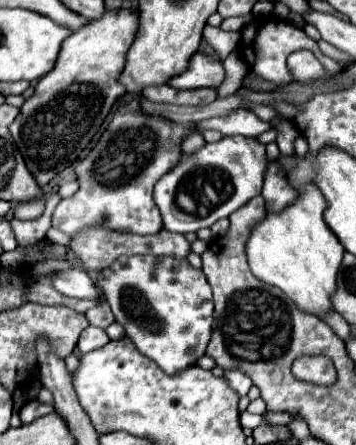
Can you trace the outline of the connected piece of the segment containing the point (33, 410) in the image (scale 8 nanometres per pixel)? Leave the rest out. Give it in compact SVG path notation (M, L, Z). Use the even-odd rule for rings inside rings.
M28 401L20 409L20 421L22 421L22 425L28 425L30 421L34 421L34 419L38 419L38 417L42 417L42 415L46 415L50 411L54 411L52 405L44 405L40 401Z

